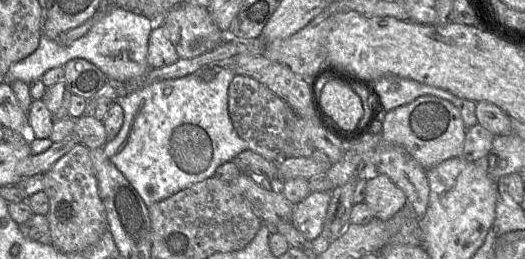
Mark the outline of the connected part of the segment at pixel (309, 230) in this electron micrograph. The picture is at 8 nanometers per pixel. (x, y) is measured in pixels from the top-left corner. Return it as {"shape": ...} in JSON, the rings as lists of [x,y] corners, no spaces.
{"shape":[[[310,192],[294,206],[292,223],[307,240],[313,241],[321,234],[330,201],[330,192]]]}

